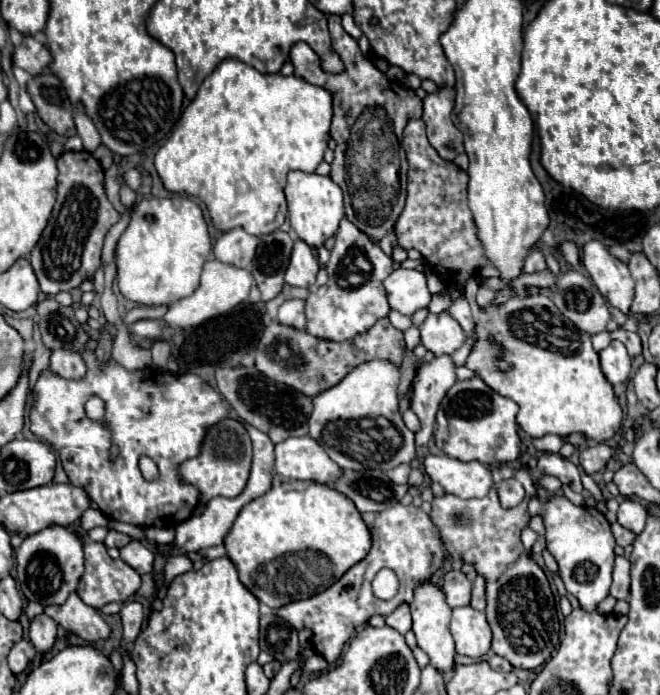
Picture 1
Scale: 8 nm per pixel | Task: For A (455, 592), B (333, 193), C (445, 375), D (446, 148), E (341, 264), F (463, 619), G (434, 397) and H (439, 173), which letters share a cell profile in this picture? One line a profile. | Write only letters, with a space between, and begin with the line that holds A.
A
B
C G
D
E
F
H

